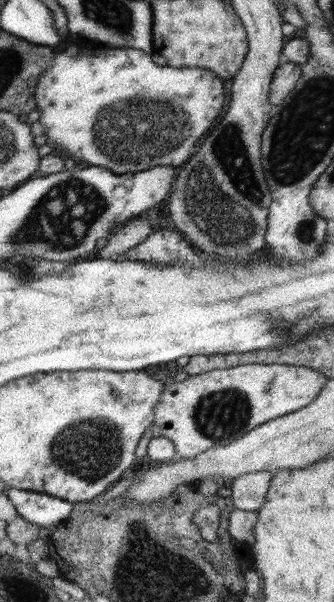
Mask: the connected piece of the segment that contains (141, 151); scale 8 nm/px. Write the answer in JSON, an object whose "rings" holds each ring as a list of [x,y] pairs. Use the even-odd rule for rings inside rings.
{"rings":[[[71,44],[69,48],[59,50],[51,60],[49,72],[45,72],[37,82],[35,100],[37,110],[41,112],[39,122],[43,124],[45,136],[51,142],[61,146],[71,158],[79,158],[89,166],[103,166],[121,175],[149,170],[153,166],[176,168],[189,160],[197,150],[195,146],[199,138],[205,136],[205,132],[213,126],[213,122],[223,110],[224,83],[215,72],[207,68],[157,66],[157,63],[151,60],[150,53],[134,48],[97,48],[95,52],[91,50],[89,54],[85,52],[75,58]],[[159,104],[175,104],[175,130],[173,130],[173,106]]]}

